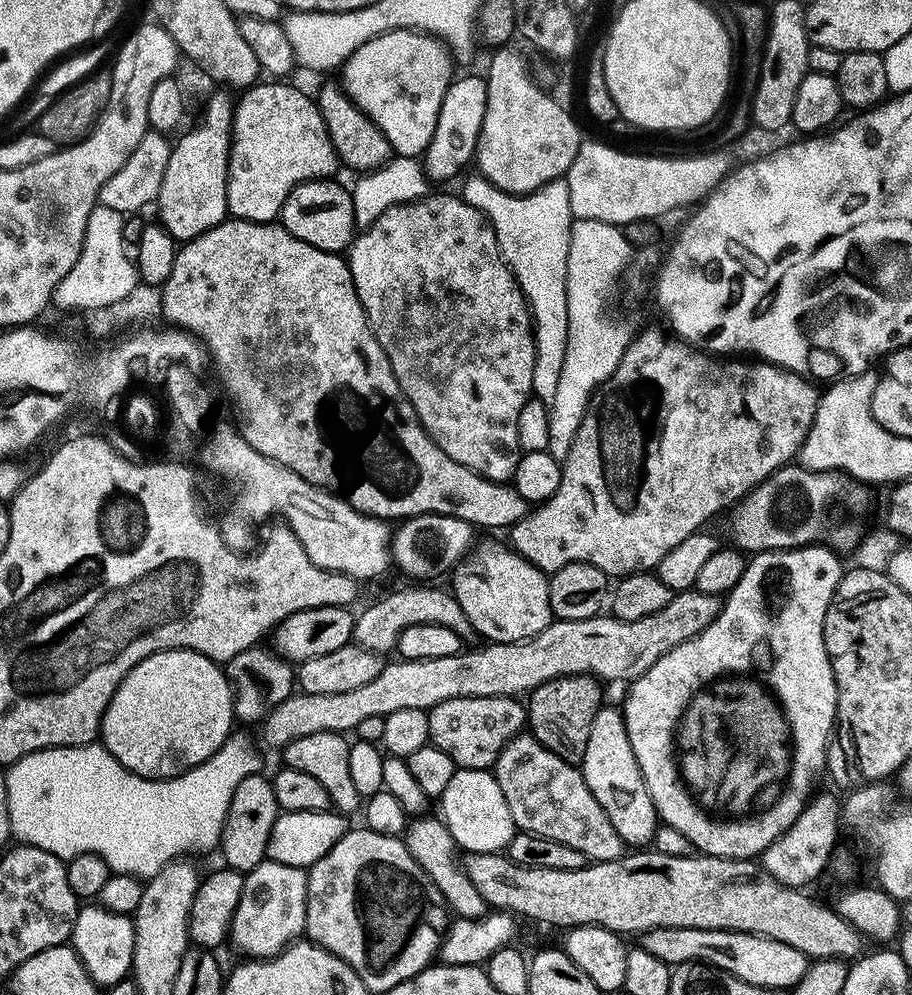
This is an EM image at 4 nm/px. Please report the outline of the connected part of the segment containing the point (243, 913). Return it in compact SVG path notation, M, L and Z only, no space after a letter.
M264 859L245 875L242 898L238 898L238 910L234 910L232 919L230 944L248 958L277 956L305 935L307 893L305 869Z

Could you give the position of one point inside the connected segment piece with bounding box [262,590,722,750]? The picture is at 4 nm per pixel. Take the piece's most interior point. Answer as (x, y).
(603, 646)

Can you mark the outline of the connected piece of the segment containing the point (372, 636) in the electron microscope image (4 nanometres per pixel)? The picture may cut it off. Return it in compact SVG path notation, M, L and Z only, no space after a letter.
M412 586L416 588L396 588L389 596L373 602L369 608L364 608L355 617L352 640L361 644L366 650L377 654L391 653L395 649L398 638L406 626L418 626L419 624L441 624L454 634L462 638L473 635L470 622L466 614L462 614L462 606L458 606L456 597L451 591L440 588L428 588L432 586Z

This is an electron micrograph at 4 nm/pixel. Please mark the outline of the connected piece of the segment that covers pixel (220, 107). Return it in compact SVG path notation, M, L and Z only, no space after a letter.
M216 90L216 93L209 98L204 104L204 113L200 116L200 121L181 138L180 141L171 145L171 152L169 154L169 161L166 165L166 172L162 177L161 189L158 190L158 194L154 201L154 208L160 211L160 217L158 217L158 223L160 227L165 228L171 236L177 242L187 242L198 238L198 234L206 234L206 230L210 230L214 226L218 226L223 220L229 215L228 211L228 161L226 159L229 152L232 151L232 113L234 111L234 100L233 97L228 97L229 93L224 90Z

